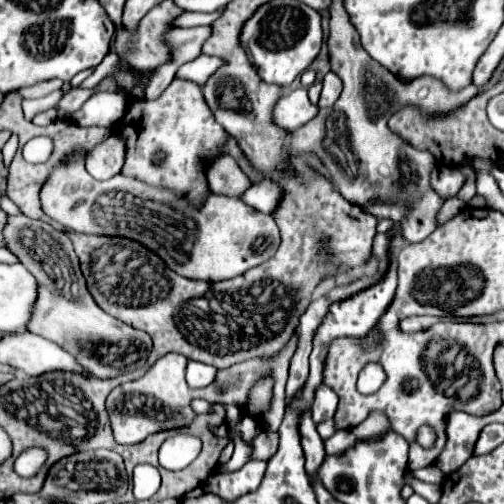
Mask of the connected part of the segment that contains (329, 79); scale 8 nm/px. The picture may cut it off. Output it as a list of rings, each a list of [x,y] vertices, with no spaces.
[[[329,71],[329,73],[325,75],[325,79],[323,79],[323,91],[321,91],[319,107],[333,107],[335,101],[339,99],[341,91],[343,91],[341,79],[339,79],[333,71]]]

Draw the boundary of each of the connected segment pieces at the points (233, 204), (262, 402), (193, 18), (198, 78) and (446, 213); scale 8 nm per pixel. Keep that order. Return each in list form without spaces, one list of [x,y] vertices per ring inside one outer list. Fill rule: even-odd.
[[[81,149],[67,155],[63,163],[51,171],[39,195],[43,211],[67,229],[139,241],[185,279],[215,283],[237,277],[269,261],[279,247],[279,227],[275,219],[245,205],[241,199],[211,193],[205,207],[193,211],[193,207],[177,199],[173,191],[157,191],[157,187],[145,187],[145,183],[125,179],[123,175],[115,175],[109,181],[93,179],[85,171],[85,153]],[[187,241],[193,241],[189,253]]]
[[[264,377],[255,383],[253,391],[251,391],[251,401],[247,407],[247,415],[251,417],[259,417],[259,413],[269,405],[273,389],[273,379],[271,377]]]
[[[222,7],[213,13],[185,12],[174,21],[174,25],[180,28],[210,25],[213,21],[220,17],[224,9],[225,7]]]
[[[201,54],[194,60],[184,64],[177,71],[176,77],[191,79],[191,81],[195,81],[199,85],[205,85],[205,79],[209,79],[211,71],[217,69],[217,67],[221,67],[221,61],[217,57]]]
[[[457,197],[447,199],[445,205],[443,205],[443,209],[441,209],[441,213],[439,213],[439,225],[445,223],[447,219],[451,219],[455,213],[459,213],[463,207],[465,207],[465,203],[461,199],[457,199]]]

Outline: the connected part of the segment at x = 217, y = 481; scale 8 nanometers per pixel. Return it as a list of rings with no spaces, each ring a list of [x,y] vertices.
[[[247,461],[239,471],[211,473],[211,477],[203,483],[203,491],[215,493],[225,501],[233,501],[259,487],[265,475],[265,467],[267,467],[265,461]]]

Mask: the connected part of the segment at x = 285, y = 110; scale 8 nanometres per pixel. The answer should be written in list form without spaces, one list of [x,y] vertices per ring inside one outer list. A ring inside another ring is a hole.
[[[301,87],[301,89],[289,91],[283,97],[279,97],[279,101],[273,107],[271,121],[281,129],[291,131],[291,129],[297,129],[297,127],[305,125],[307,121],[311,121],[317,115],[317,111],[319,109],[315,105],[311,105],[311,101],[307,97],[307,89]]]

